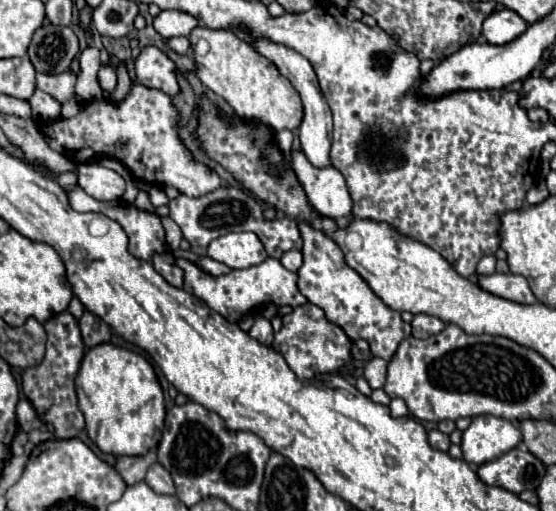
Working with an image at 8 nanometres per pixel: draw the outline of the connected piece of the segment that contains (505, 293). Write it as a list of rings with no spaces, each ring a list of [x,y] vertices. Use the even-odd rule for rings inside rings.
[[[493,273],[493,275],[485,275],[485,277],[481,275],[479,285],[483,289],[487,289],[489,293],[515,301],[515,303],[533,305],[537,301],[527,279],[521,275],[513,275],[513,273]]]

